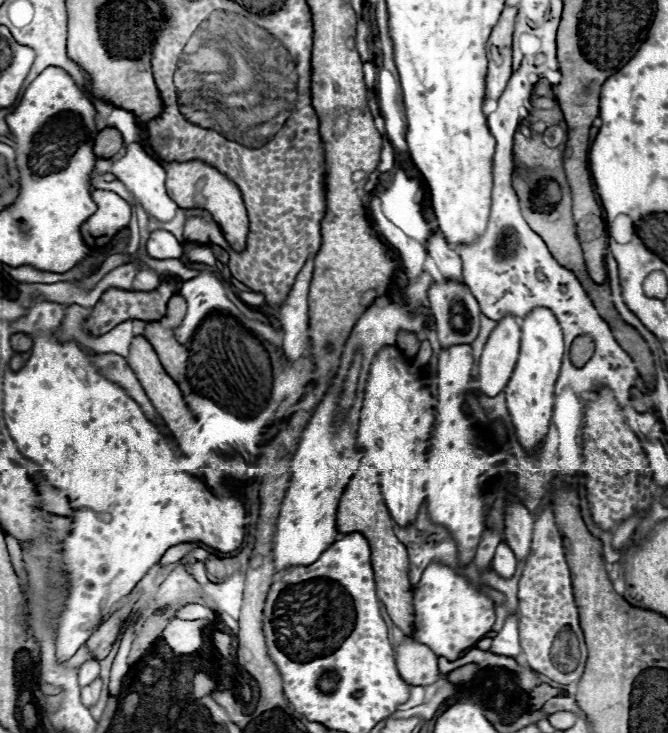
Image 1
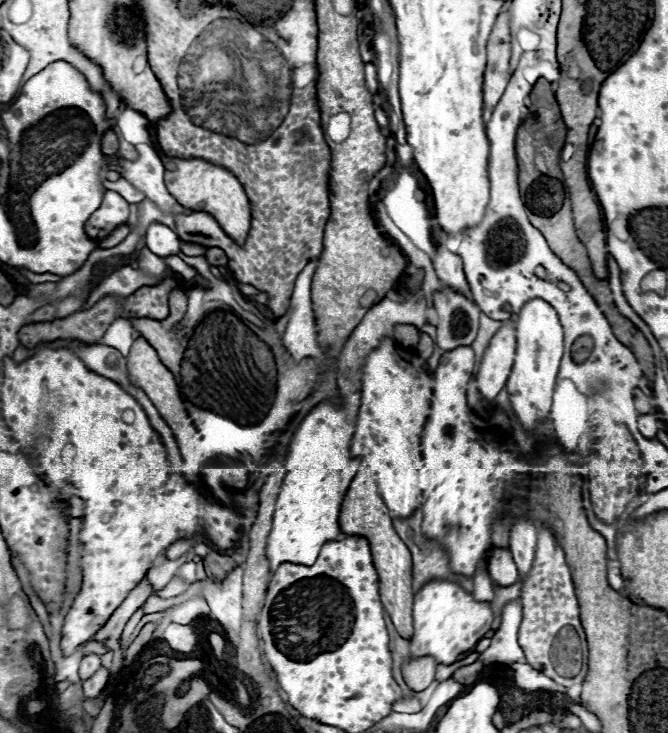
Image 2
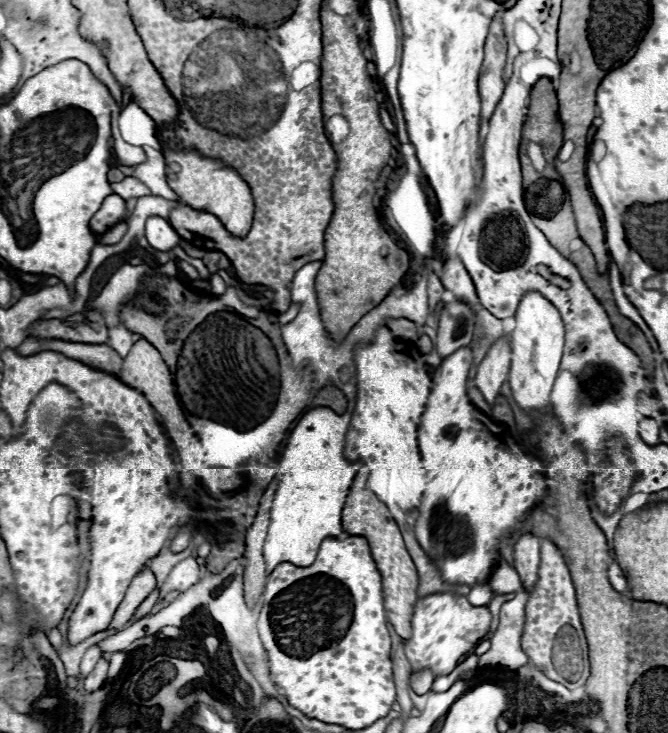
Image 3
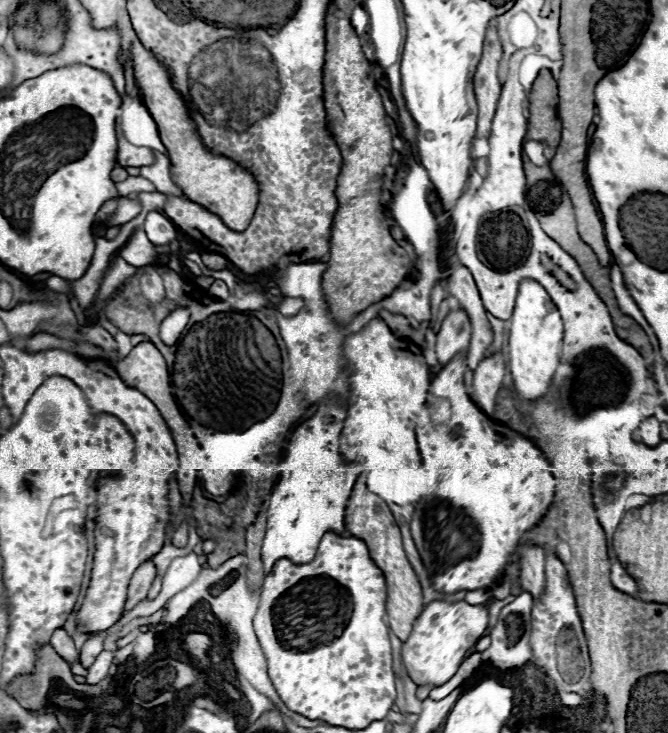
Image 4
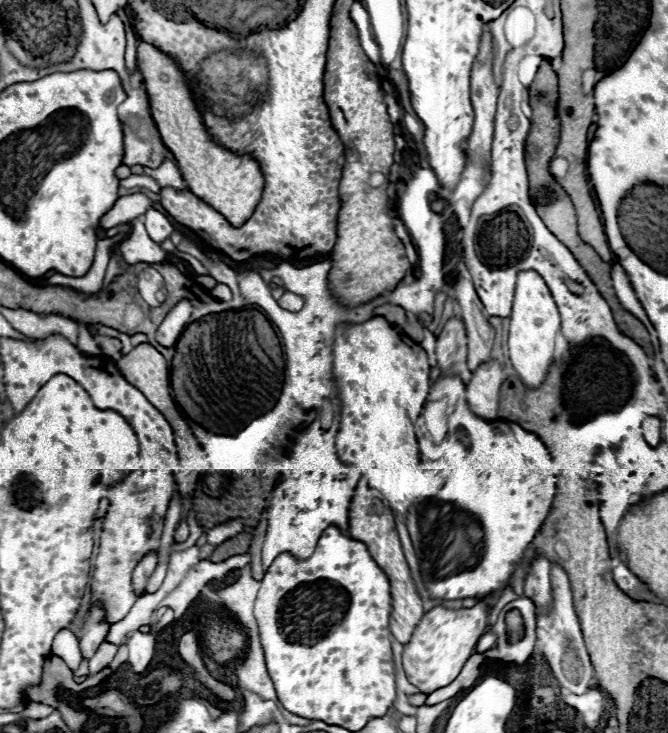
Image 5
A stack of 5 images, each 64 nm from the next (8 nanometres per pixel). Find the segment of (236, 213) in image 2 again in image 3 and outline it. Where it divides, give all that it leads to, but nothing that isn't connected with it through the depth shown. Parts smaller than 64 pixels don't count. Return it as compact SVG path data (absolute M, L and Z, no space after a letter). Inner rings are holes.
M165 146L163 155L166 164L166 176L168 184L176 194L180 196L180 202L204 210L208 214L214 214L220 218L220 222L226 226L228 232L234 236L246 236L252 224L252 214L254 214L254 198L248 182L228 164L214 160L214 158L204 158L198 154L198 150L182 150L180 148L168 148Z

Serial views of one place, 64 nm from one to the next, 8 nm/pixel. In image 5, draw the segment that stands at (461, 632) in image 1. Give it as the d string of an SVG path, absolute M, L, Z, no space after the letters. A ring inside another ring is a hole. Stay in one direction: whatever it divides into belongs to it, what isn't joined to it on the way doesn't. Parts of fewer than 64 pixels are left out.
M480 602L474 608L432 608L416 626L410 642L404 646L404 670L408 680L424 694L448 686L462 670L464 662L474 654L478 638L488 626L488 604Z

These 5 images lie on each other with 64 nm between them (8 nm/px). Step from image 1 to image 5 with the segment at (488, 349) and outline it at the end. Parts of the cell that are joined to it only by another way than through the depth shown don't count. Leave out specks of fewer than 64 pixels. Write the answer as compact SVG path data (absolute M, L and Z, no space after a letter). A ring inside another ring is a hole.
M496 360L478 366L466 384L466 402L472 414L482 420L494 420L500 402L500 386L504 382L502 368Z

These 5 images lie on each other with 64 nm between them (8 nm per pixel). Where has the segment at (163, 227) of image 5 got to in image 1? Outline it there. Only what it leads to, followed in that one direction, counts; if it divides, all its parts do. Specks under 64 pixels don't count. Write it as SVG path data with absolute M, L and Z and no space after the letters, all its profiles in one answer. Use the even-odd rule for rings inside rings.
M154 230L150 232L150 238L146 242L146 250L152 258L164 260L164 258L180 258L182 256L182 244L166 230Z

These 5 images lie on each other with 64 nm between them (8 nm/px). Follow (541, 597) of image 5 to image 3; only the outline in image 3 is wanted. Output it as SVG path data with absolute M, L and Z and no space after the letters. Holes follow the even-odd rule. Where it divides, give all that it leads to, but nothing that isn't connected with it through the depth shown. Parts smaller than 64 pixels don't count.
M522 534L514 544L514 566L526 590L538 582L540 568L540 540L534 534Z

